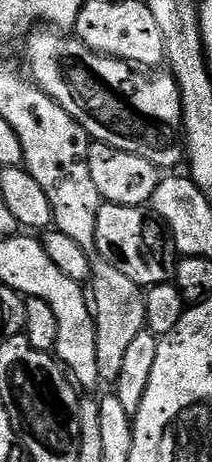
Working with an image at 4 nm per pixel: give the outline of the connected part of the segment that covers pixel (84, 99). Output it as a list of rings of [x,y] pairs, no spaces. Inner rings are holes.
[[[41,26],[36,30],[30,31],[24,37],[25,43],[25,64],[29,67],[27,71],[28,79],[32,80],[37,87],[42,88],[47,95],[50,96],[55,103],[63,106],[63,110],[67,110],[67,114],[71,114],[71,118],[75,122],[79,122],[79,126],[83,126],[85,133],[98,144],[106,144],[107,146],[115,146],[119,150],[127,150],[131,154],[139,154],[139,158],[147,158],[147,162],[151,162],[159,170],[173,170],[177,163],[186,159],[185,155],[185,127],[183,126],[183,106],[179,98],[179,86],[175,82],[175,78],[169,75],[165,70],[138,70],[127,60],[116,60],[110,56],[100,56],[95,54],[95,50],[91,50],[87,46],[83,46],[83,42],[78,40],[76,35],[62,34],[60,31],[54,30],[49,26]]]

